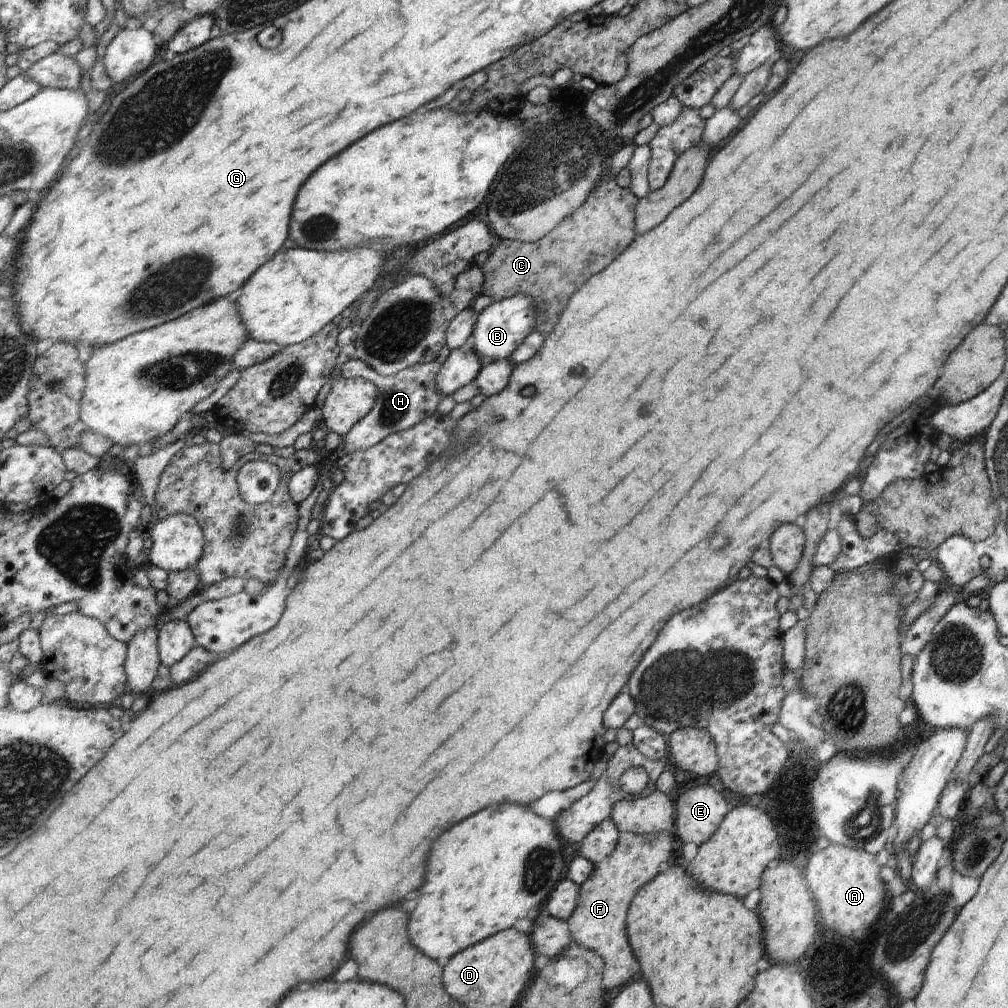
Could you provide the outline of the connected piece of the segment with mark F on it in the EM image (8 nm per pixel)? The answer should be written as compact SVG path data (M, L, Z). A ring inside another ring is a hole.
M622 831L615 852L596 865L589 880L580 885L578 907L568 920L568 925L575 943L597 952L605 961L602 984L605 991L621 988L623 984L631 982L637 972L641 972L641 964L633 956L627 938L627 910L637 892L661 872L661 864L672 859L677 845L676 837L670 833L638 835Z

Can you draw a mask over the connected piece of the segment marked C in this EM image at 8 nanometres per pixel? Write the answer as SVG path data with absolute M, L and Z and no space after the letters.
M606 172L586 203L544 239L534 243L502 239L482 266L486 277L482 294L490 296L493 302L515 295L532 296L538 310L534 330L548 337L555 330L569 300L585 282L603 272L633 244L637 236L636 208L639 199L630 188L621 188Z

